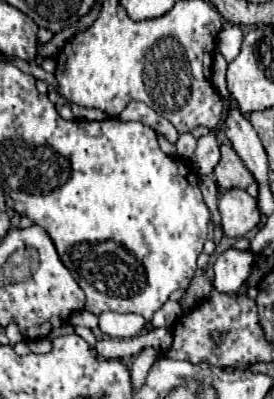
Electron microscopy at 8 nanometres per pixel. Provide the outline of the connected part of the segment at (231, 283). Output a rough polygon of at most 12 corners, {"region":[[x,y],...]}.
{"region":[[228,248],[214,264],[214,288],[238,292],[252,272],[250,248]]}

